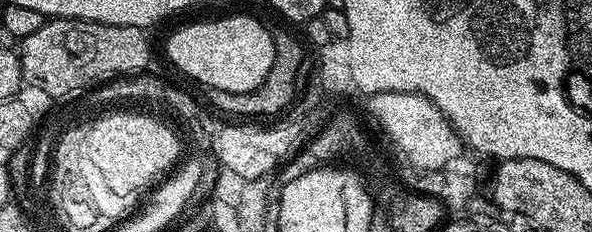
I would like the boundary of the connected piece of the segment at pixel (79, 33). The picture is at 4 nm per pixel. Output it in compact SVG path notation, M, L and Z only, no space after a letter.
M66 17L46 19L37 31L19 41L19 56L21 59L21 76L26 86L33 86L54 99L60 97L77 97L88 89L96 90L108 82L120 78L132 78L146 72L149 65L149 36L146 30L139 27L119 27L104 25L90 21L76 21Z

